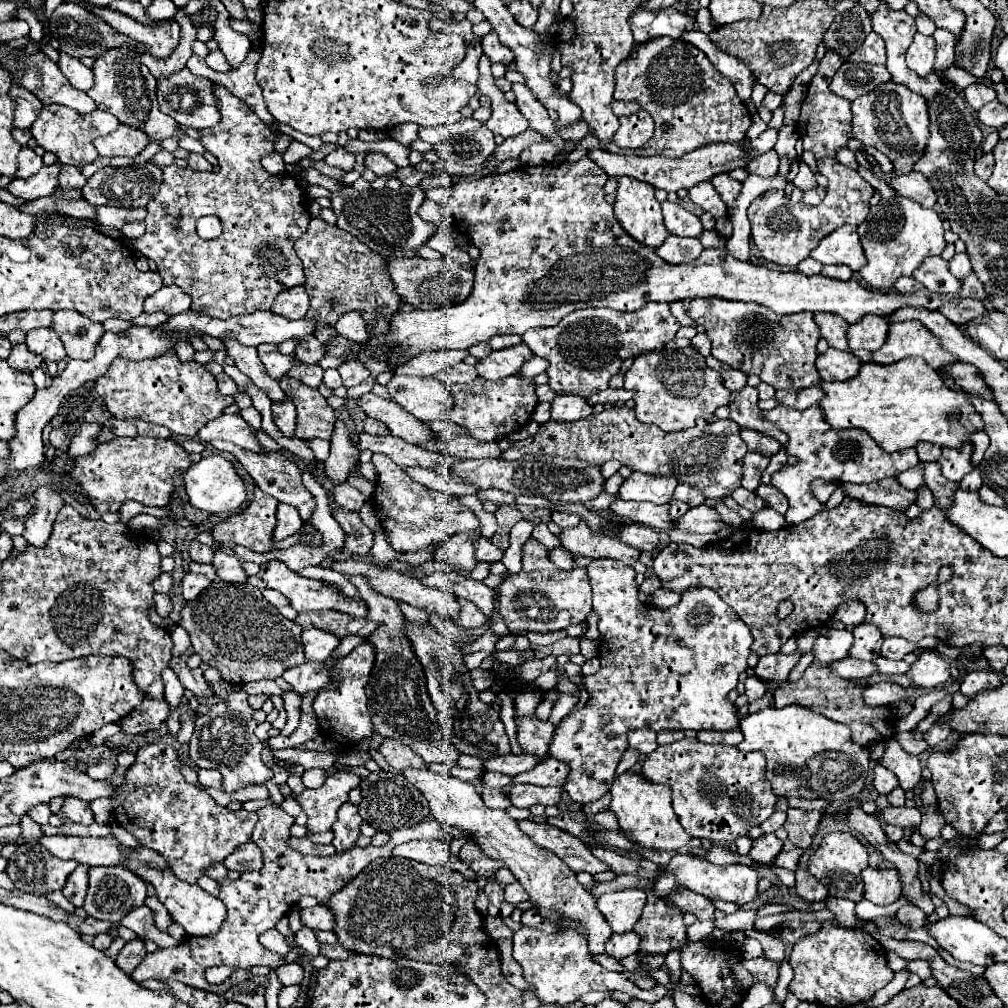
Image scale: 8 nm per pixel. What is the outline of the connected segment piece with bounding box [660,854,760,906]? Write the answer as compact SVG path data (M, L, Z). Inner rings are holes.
M676 854L672 858L672 862L668 864L668 868L662 868L660 874L674 874L676 876L676 882L678 884L684 884L688 886L690 890L706 896L706 898L720 898L720 900L726 900L726 902L734 902L738 906L742 904L748 904L752 902L756 896L758 896L758 872L750 866L744 866L744 864L730 864L726 868L722 866L716 866L708 860L700 860L696 856L690 856L690 854Z

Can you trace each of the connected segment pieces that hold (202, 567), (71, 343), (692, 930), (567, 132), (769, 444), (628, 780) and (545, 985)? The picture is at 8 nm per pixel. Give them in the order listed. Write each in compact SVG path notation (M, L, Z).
M190 562L190 572L198 572L202 576L206 576L210 582L216 582L218 580L216 570L214 570L212 564L194 564L194 562Z
M58 310L54 314L52 328L64 342L68 358L76 360L90 360L94 356L96 344L104 334L102 324L88 320L76 310Z
M714 920L694 922L692 926L688 926L686 940L688 940L688 942L700 942L700 940L706 940L706 938L710 938L712 930L714 930Z
M580 120L580 122L576 122L574 126L568 126L568 128L564 128L564 130L558 126L558 134L560 134L564 140L566 140L566 138L582 140L586 134L590 134L590 128L586 126L586 122L582 122L582 120Z
M742 430L742 440L746 442L748 452L758 452L762 456L774 456L782 448L774 438L762 436L760 432L754 432L754 430Z
M628 770L614 780L614 784L610 786L610 794L612 794L610 810L616 814L620 830L634 844L648 850L678 850L690 844L690 834L682 830L672 810L672 794L668 786L646 782L642 780L642 776L638 776L638 772Z
M522 926L518 932L514 932L514 960L522 966L526 982L534 986L540 1004L566 1006L592 990L620 990L649 1003L666 996L673 997L673 990L660 984L651 990L640 990L632 980L628 980L626 974L604 970L590 958L586 938L576 930L564 930L562 934L556 934L552 940L548 940L540 930Z

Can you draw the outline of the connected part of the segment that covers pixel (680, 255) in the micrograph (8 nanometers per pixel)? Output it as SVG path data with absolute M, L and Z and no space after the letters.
M668 236L666 242L656 250L656 254L660 258L664 258L664 262L668 262L668 264L686 264L686 262L696 260L702 250L704 250L704 246L700 244L698 238Z

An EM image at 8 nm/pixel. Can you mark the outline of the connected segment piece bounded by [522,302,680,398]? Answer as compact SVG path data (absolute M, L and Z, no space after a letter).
M650 302L638 312L616 312L610 308L576 310L562 318L552 328L528 330L522 340L530 346L532 354L546 358L550 368L548 386L556 394L576 394L588 398L608 388L608 380L620 370L622 360L636 356L642 350L662 350L680 328L680 322L672 316L668 304Z

